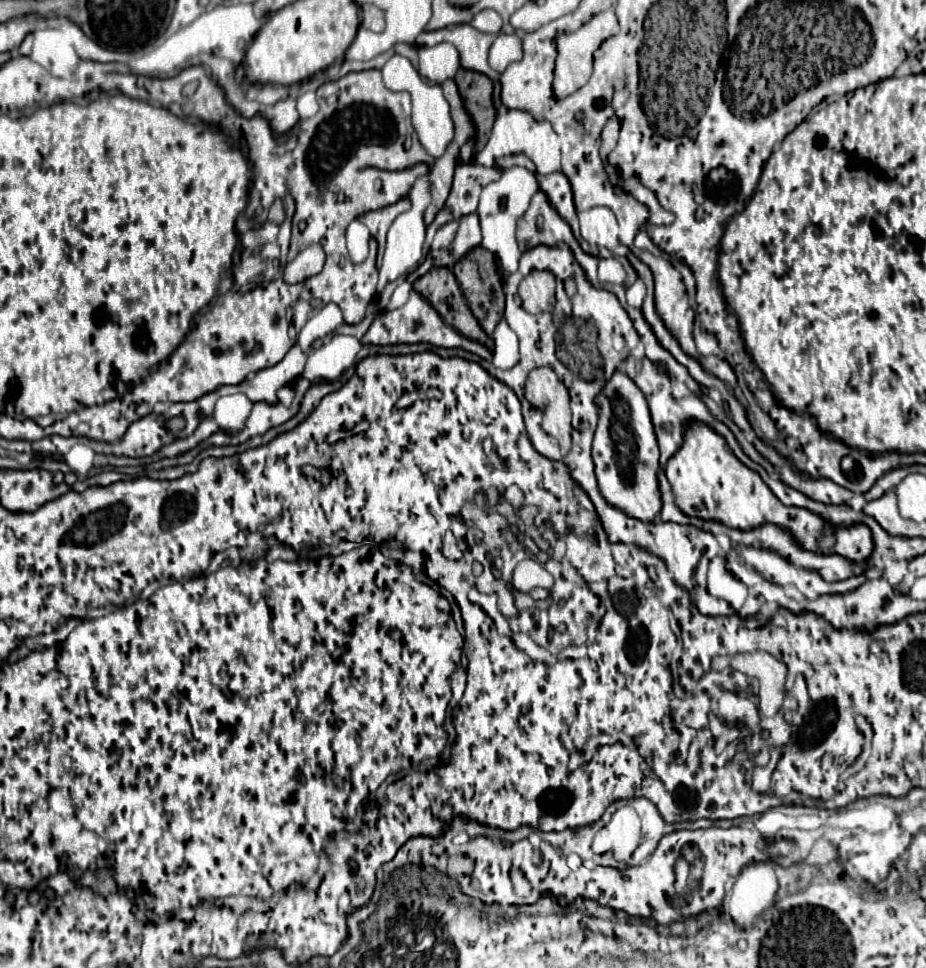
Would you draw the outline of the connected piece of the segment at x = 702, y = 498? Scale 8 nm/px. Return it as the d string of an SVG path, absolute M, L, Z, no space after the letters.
M693 422L687 428L683 446L665 466L665 476L671 482L677 508L687 516L721 522L737 530L757 528L757 524L781 524L785 532L793 532L793 536L797 536L797 544L801 544L801 548L821 552L817 540L827 534L825 522L805 508L781 504L759 474L743 466L733 452L729 452L725 440L701 422Z

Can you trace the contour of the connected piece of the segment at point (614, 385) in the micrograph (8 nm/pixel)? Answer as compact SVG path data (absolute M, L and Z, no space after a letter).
M617 370L597 398L599 424L593 438L593 464L601 496L629 518L655 522L661 514L659 492L659 448L641 390Z

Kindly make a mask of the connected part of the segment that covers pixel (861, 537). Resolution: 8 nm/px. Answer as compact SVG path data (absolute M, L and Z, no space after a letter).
M865 524L833 530L833 536L835 536L835 546L831 554L845 556L847 560L853 560L853 562L865 562L873 552L871 530Z

